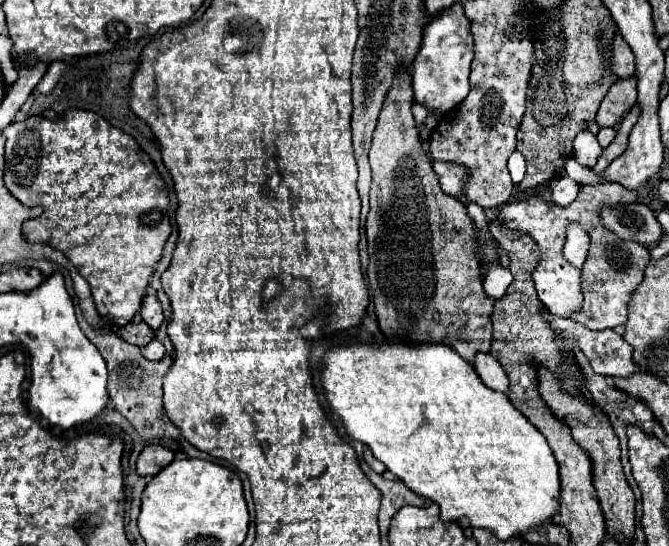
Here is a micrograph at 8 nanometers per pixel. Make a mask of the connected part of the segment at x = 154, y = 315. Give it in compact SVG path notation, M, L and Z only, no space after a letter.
M148 295L142 303L142 311L140 311L142 319L146 325L150 325L154 331L164 323L164 311L162 311L162 305L158 301L156 295Z

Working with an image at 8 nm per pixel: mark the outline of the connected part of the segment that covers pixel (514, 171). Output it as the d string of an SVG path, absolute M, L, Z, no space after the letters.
M514 151L512 157L508 159L508 169L510 169L510 175L512 175L512 181L518 185L522 179L524 179L524 173L526 173L526 163L524 163L524 155L520 151Z

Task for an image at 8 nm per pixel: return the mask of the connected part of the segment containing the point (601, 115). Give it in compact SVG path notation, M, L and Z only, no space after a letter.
M636 77L618 79L604 97L596 115L596 123L600 127L620 123L622 117L634 107L634 103L636 103Z

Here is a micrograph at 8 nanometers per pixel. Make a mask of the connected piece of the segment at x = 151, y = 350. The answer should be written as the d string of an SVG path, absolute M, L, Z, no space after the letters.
M154 339L152 343L148 343L144 349L142 349L142 355L146 357L146 359L150 359L150 361L160 361L162 357L164 357L164 345L158 341L158 339Z

